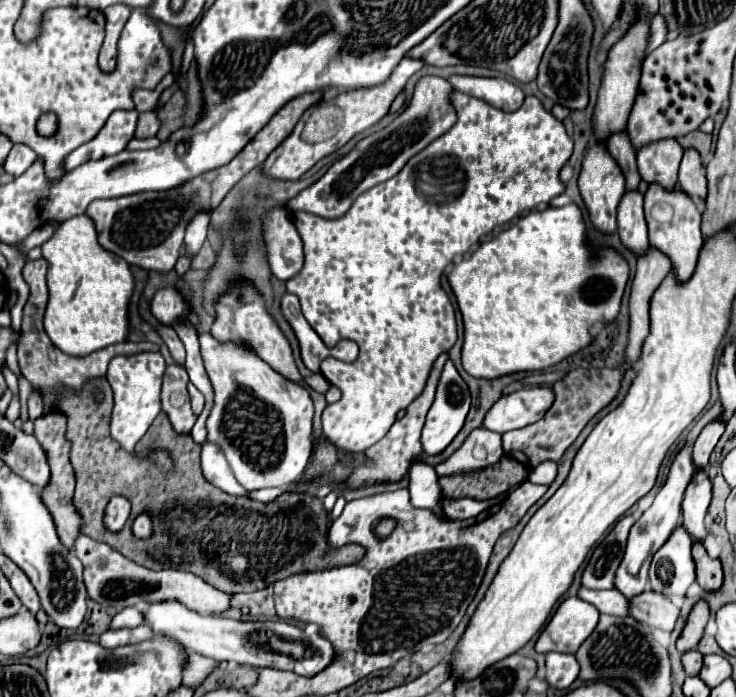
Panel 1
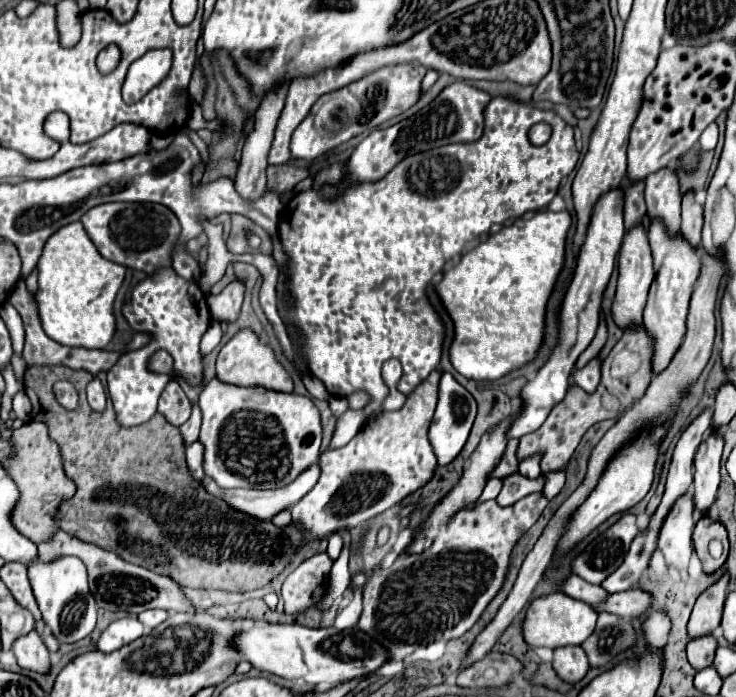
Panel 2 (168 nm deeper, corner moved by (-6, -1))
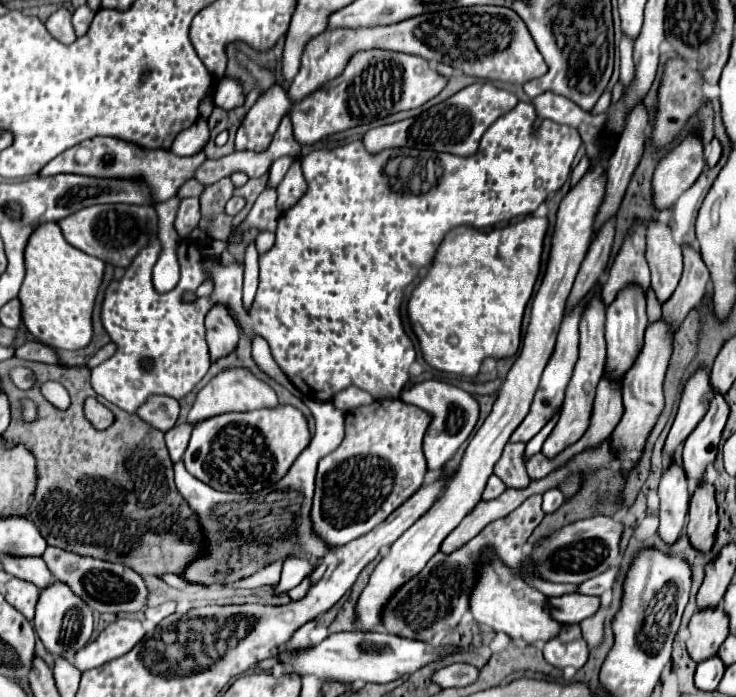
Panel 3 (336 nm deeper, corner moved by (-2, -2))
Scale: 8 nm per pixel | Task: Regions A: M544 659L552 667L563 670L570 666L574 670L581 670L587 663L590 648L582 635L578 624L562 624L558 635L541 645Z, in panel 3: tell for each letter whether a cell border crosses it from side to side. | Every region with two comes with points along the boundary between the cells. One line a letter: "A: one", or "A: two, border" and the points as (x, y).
A: one

